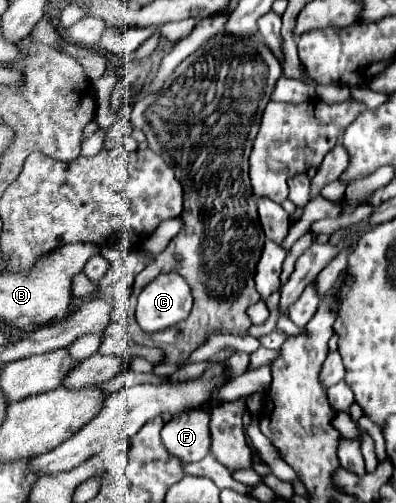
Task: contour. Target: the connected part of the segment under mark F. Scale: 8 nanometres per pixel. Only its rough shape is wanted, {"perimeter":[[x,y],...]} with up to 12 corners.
{"perimeter":[[208,413],[176,415],[162,427],[166,451],[182,465],[210,451]]}

